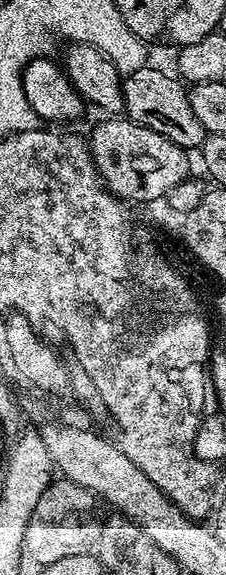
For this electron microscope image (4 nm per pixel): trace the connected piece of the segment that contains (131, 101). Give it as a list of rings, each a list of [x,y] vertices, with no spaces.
[[[147,66],[136,70],[122,81],[122,93],[126,103],[124,112],[141,128],[156,130],[164,138],[187,150],[201,149],[208,133],[200,126],[200,118],[192,114],[192,102],[187,85],[177,75],[169,76],[158,68]]]

